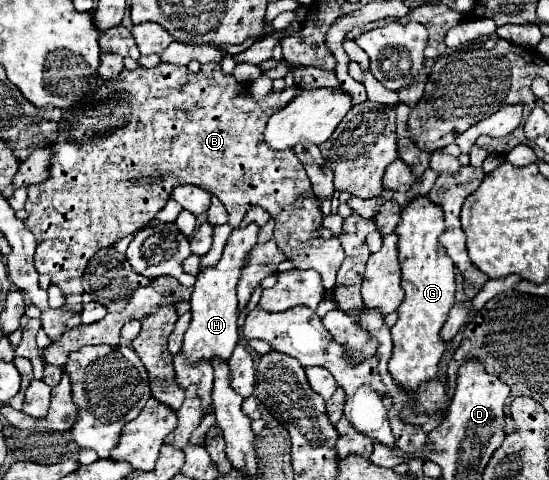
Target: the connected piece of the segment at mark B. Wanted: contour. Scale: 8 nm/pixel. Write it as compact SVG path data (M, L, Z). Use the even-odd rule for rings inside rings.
M209 62L209 64L203 64L199 72L189 72L185 66L173 66L173 64L157 64L155 68L147 70L147 68L137 68L137 70L127 70L123 68L121 74L115 78L115 80L105 80L93 94L89 94L89 98L81 98L81 102L69 106L67 110L63 110L63 118L59 122L59 140L51 146L51 160L49 160L49 178L45 184L37 184L37 186L29 186L27 188L27 204L25 204L25 210L29 214L25 226L33 232L35 240L37 240L37 252L35 252L35 268L41 272L41 274L49 274L51 276L51 284L59 286L63 296L65 296L65 304L63 308L69 310L69 312L81 312L83 310L83 304L79 298L71 298L71 296L77 296L77 294L83 294L83 286L81 286L81 278L83 278L83 272L85 272L85 266L89 262L89 258L101 250L101 248L107 248L107 246L113 246L117 240L125 238L127 234L133 234L137 232L139 228L143 228L149 220L155 218L155 214L167 204L167 200L171 198L171 192L181 186L181 184L193 184L193 186L199 186L207 192L211 192L213 196L217 196L227 212L229 212L229 224L235 228L241 224L243 216L249 212L251 206L261 206L265 208L271 218L275 220L275 242L279 246L279 250L285 254L287 260L297 260L297 268L299 270L317 270L321 274L321 282L323 282L323 288L325 290L333 290L335 286L335 276L337 276L337 270L341 268L343 264L343 258L345 258L345 252L343 252L343 246L339 244L339 240L335 237L330 239L319 238L317 236L317 230L323 226L323 214L321 214L321 208L317 204L317 198L311 190L311 182L301 166L301 162L297 162L297 156L293 154L293 150L273 150L265 144L263 140L263 132L265 132L265 124L269 120L269 116L275 112L275 110L281 110L281 106L287 106L293 98L297 98L297 86L291 86L291 88L285 88L281 92L269 92L261 102L253 100L251 98L251 92L249 92L249 84L245 82L237 82L231 74L223 74L221 70L221 64L219 62ZM103 124L119 124L119 128L111 128L111 130L103 130L105 126ZM91 128L97 128L97 130L103 130L103 134L91 134Z

